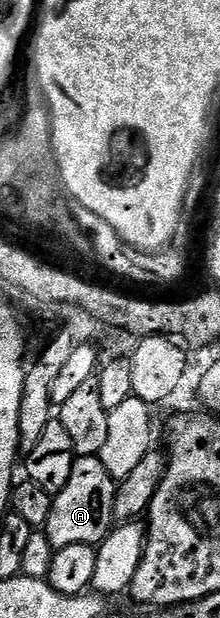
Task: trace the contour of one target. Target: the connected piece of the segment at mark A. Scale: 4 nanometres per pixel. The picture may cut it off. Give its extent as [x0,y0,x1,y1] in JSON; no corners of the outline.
[45,456,116,550]

